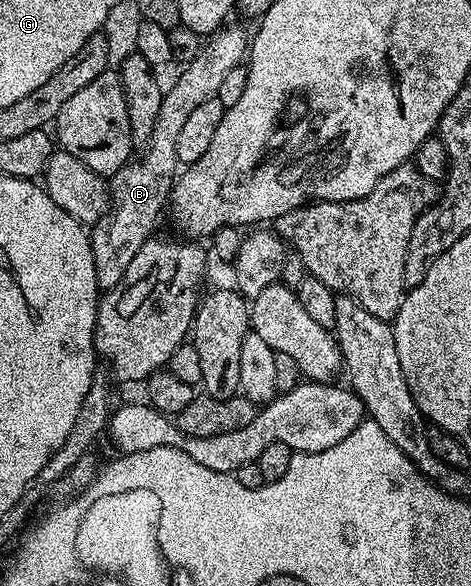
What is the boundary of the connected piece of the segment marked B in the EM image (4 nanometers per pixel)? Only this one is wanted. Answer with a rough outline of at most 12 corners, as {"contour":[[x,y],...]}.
{"contour":[[221,26],[164,90],[141,153],[111,175],[90,230],[101,291],[157,233],[178,177],[178,135],[245,61]]}

